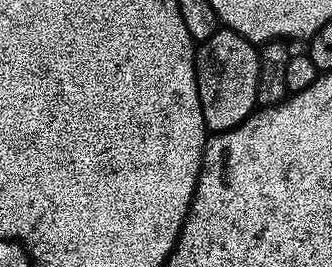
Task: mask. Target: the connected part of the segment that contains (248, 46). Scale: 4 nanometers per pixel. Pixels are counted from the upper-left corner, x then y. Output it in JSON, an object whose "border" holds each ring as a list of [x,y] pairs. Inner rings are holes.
{"border":[[[219,28],[211,38],[201,42],[195,49],[196,84],[207,131],[231,130],[255,113],[260,80],[258,55],[255,43],[240,36],[237,31],[225,28]]]}

